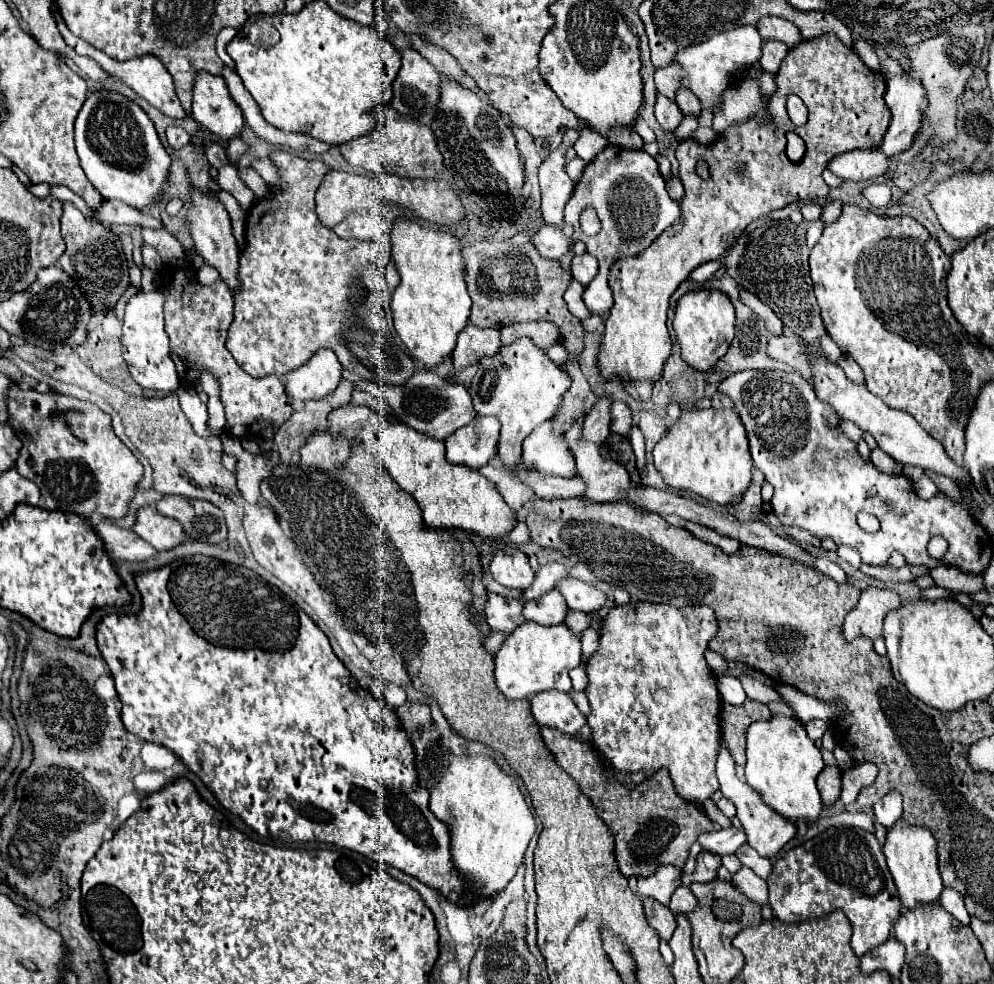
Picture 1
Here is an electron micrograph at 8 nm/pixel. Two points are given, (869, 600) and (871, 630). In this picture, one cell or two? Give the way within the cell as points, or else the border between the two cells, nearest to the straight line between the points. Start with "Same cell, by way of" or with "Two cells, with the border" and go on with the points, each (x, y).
Same cell, by way of (871, 616)

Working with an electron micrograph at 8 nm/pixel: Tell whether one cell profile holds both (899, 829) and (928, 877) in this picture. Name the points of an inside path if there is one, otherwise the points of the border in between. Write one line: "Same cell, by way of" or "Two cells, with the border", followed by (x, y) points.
Same cell, by way of (913, 854)

